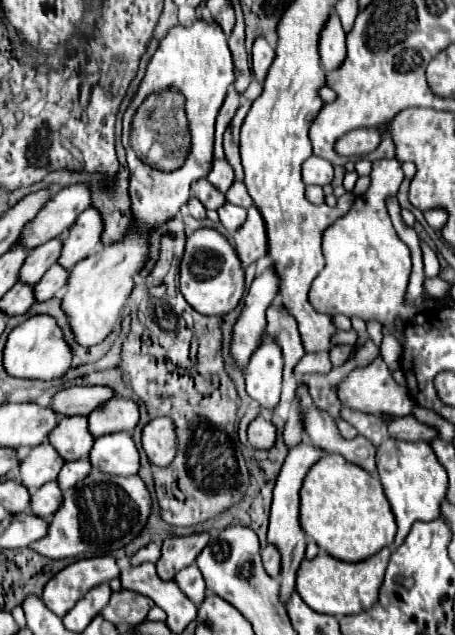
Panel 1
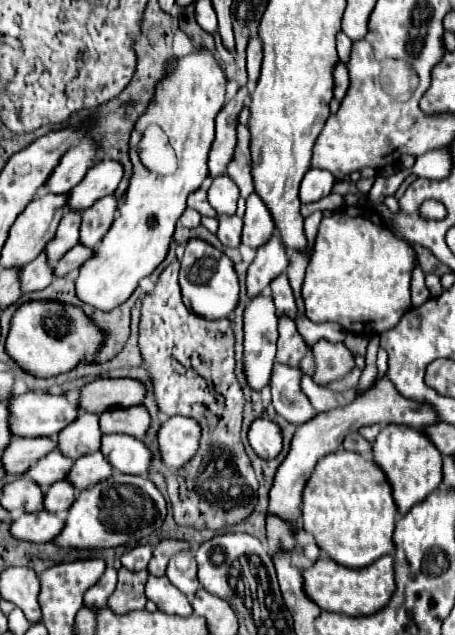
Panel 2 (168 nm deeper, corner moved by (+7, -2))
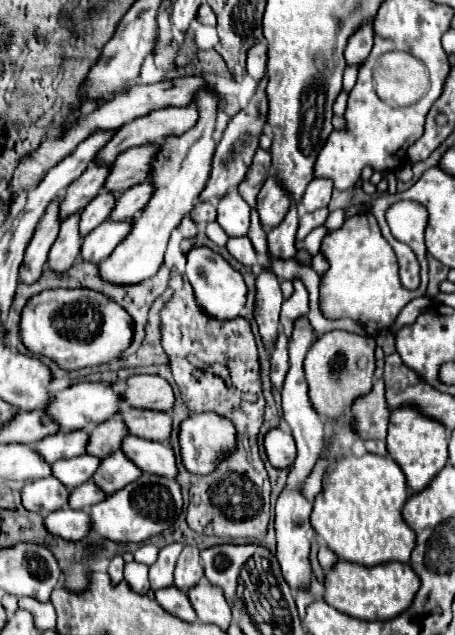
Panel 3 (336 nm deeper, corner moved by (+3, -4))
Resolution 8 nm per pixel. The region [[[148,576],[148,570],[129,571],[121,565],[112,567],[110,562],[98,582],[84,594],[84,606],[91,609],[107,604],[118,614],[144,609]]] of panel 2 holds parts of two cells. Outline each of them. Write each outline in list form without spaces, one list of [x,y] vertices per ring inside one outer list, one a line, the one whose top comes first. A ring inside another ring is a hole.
[[[108,563],[107,569],[93,587],[84,594],[84,606],[86,608],[99,608],[108,604],[108,599],[114,593],[117,584],[117,567]]]
[[[124,566],[117,567],[117,584],[108,599],[109,608],[118,614],[144,609],[147,603],[145,585],[149,571],[129,571]]]

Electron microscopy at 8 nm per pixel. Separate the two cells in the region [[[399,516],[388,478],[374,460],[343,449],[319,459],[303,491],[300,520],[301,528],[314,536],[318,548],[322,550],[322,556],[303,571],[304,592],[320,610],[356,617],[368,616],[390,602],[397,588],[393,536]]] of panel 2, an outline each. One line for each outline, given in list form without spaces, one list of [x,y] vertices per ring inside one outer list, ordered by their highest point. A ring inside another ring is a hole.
[[[341,449],[319,459],[303,491],[301,528],[314,536],[322,553],[346,567],[363,568],[384,555],[395,553],[393,536],[399,516],[385,473],[374,460],[367,460],[356,452]]]
[[[322,553],[309,569],[303,571],[303,577],[304,592],[320,610],[356,617],[372,615],[383,609],[397,588],[393,554],[384,555],[363,568],[351,568]]]

